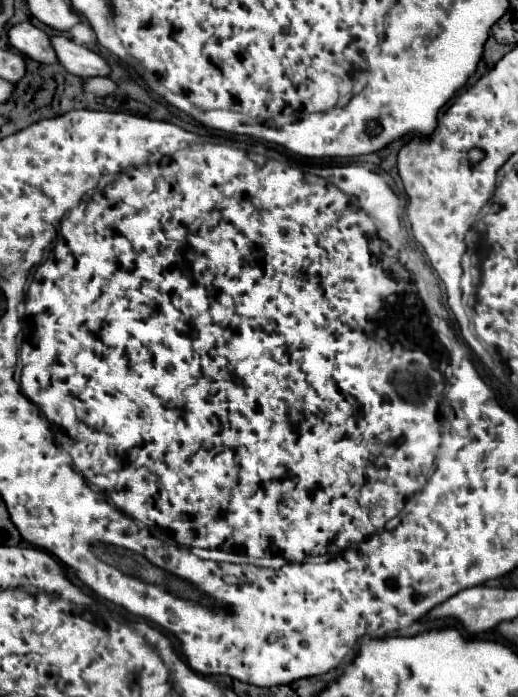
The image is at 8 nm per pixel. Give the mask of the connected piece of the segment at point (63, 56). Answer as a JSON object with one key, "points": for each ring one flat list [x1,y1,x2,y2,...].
{"points":[[51,36,51,46,57,54,59,64,79,78,91,78,91,76,107,76,109,64,93,50,75,44,73,40,65,36]]}

